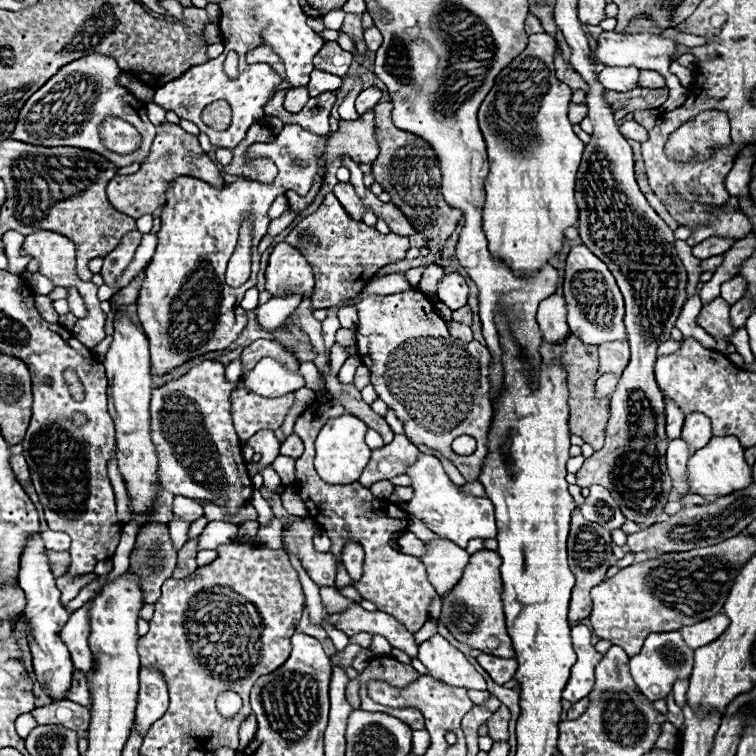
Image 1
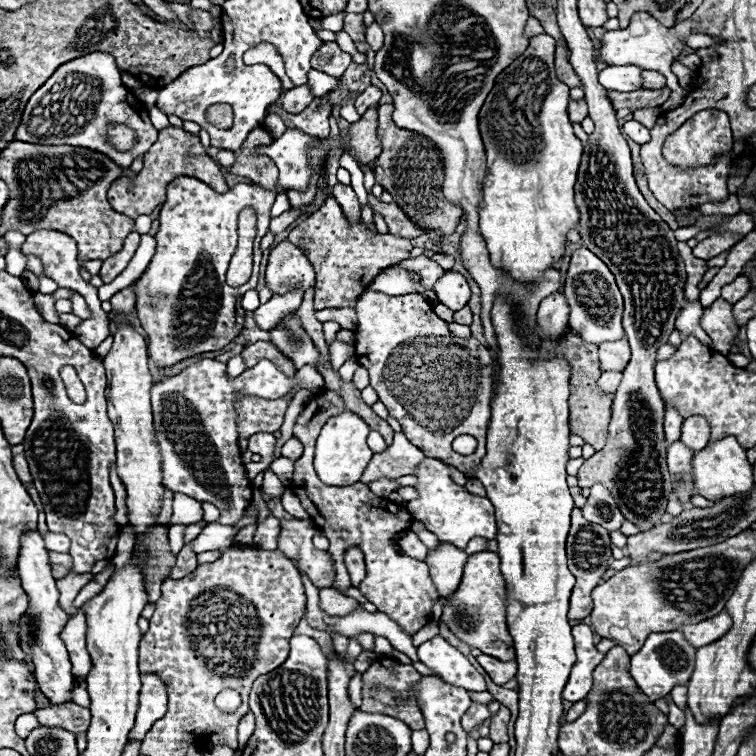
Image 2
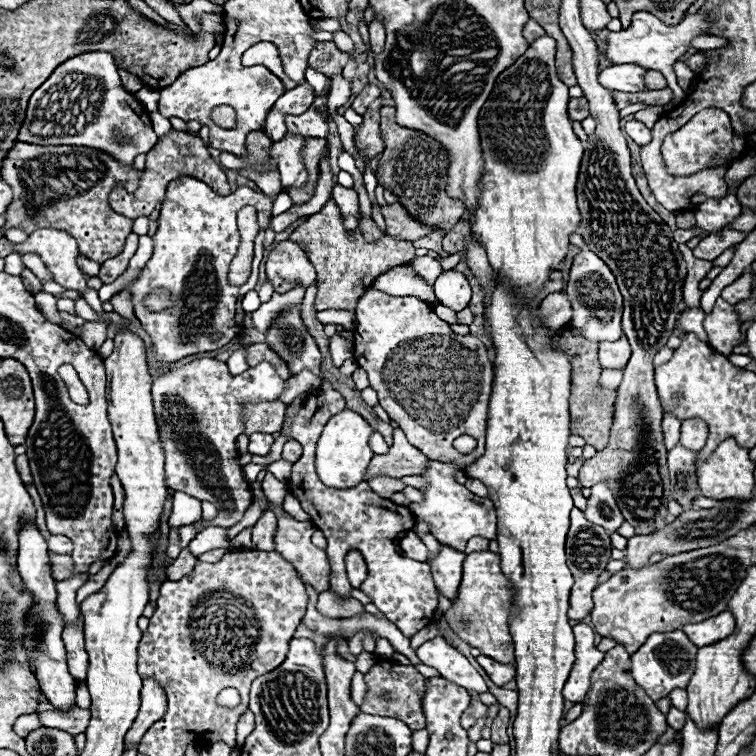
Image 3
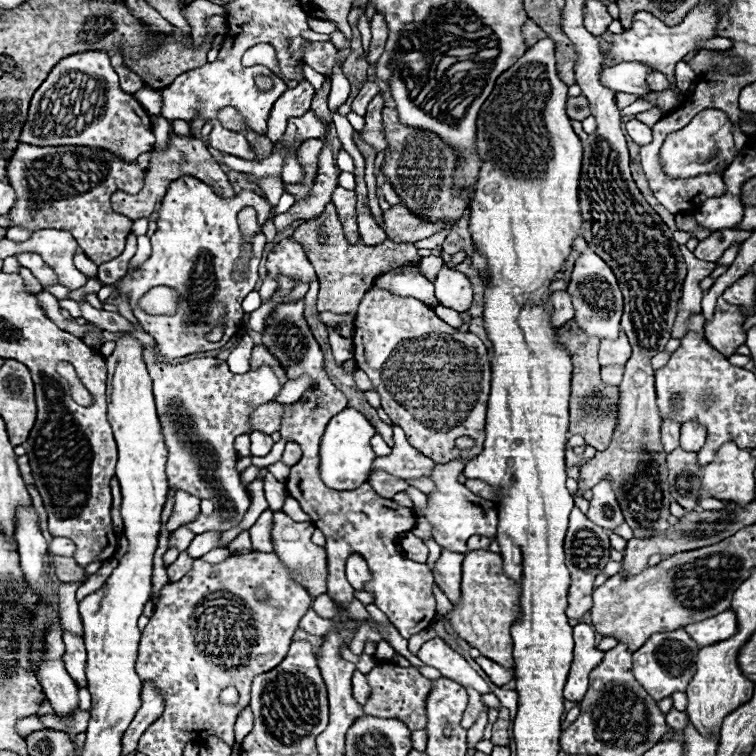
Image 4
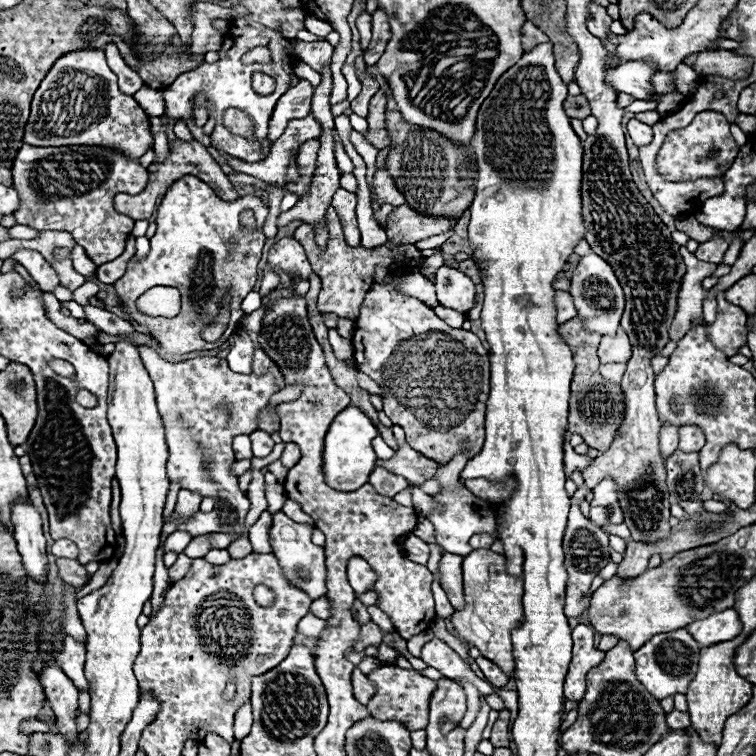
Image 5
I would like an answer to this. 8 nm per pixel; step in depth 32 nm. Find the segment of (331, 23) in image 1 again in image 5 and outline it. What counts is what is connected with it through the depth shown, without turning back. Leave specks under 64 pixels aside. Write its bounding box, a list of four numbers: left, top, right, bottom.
[304,16,332,36]

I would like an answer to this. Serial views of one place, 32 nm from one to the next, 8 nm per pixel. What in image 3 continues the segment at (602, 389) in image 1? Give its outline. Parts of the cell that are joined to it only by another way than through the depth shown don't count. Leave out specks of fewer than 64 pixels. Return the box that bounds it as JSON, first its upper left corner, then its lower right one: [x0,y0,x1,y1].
[600,368,622,388]

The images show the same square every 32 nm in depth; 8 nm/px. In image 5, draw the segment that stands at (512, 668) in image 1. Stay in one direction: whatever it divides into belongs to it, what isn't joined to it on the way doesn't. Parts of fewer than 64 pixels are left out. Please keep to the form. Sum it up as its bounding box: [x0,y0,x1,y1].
[476,656,508,688]

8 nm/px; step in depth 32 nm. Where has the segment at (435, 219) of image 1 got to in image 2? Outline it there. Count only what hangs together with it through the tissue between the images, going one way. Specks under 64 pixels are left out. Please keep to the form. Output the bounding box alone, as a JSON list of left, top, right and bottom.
[374,104,464,238]

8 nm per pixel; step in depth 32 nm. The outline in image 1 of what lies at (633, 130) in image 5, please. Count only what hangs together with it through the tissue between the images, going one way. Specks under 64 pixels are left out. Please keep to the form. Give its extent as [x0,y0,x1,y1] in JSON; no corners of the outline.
[620,120,648,142]

